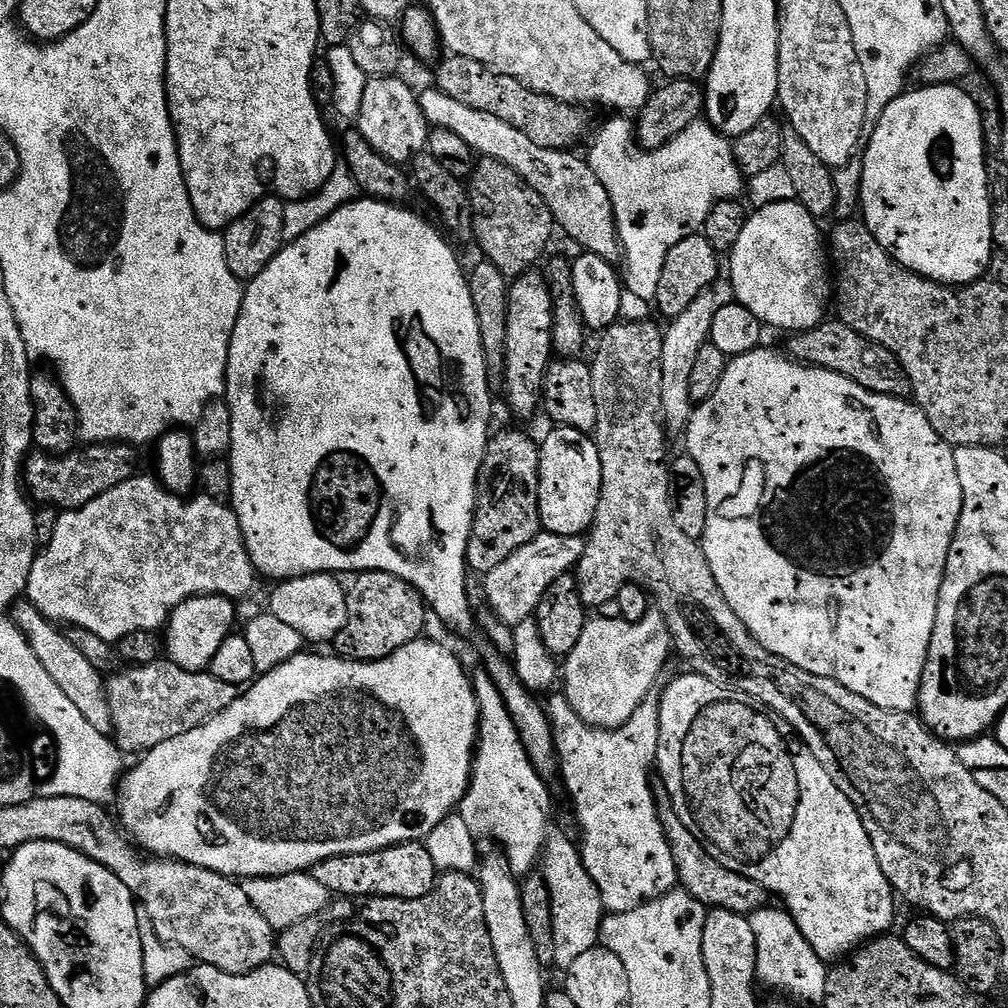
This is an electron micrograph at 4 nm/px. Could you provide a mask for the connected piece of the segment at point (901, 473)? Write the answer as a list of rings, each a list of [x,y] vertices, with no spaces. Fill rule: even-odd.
[[[755,348],[750,354],[731,357],[717,389],[710,398],[693,407],[688,423],[686,452],[698,462],[698,470],[702,470],[706,481],[706,530],[702,547],[710,570],[714,570],[714,582],[718,582],[718,590],[726,594],[730,610],[742,618],[742,626],[746,626],[748,633],[770,650],[770,654],[781,656],[810,674],[830,678],[882,710],[915,713],[922,674],[926,670],[926,654],[934,634],[934,618],[938,614],[938,594],[946,574],[946,558],[962,514],[954,451],[937,437],[934,426],[928,424],[911,399],[882,398],[865,392],[862,386],[850,382],[850,378],[842,378],[842,374],[797,364],[786,358],[783,351],[776,353],[766,348]]]

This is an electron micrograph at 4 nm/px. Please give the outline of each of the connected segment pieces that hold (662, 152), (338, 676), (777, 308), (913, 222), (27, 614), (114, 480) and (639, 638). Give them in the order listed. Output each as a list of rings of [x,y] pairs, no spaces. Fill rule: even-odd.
[[[616,118],[620,120],[608,120],[600,128],[600,133],[596,137],[593,135],[592,149],[586,152],[586,159],[588,165],[594,170],[594,174],[598,174],[598,182],[602,182],[602,186],[606,186],[606,194],[610,194],[610,202],[612,203],[612,209],[614,210],[614,218],[616,219],[616,233],[620,236],[620,247],[622,249],[622,265],[624,264],[624,270],[622,268],[622,283],[624,290],[621,294],[621,310],[620,316],[624,320],[646,320],[649,319],[650,302],[655,301],[658,294],[658,278],[662,278],[662,266],[666,266],[666,254],[670,254],[670,250],[674,250],[674,246],[678,246],[678,242],[682,242],[682,238],[687,236],[695,236],[703,229],[706,222],[706,214],[710,214],[710,210],[718,202],[723,200],[737,199],[743,190],[744,184],[746,184],[745,177],[740,175],[738,166],[736,165],[736,159],[732,153],[732,144],[729,137],[724,136],[721,132],[716,131],[711,124],[707,122],[697,122],[691,124],[685,132],[678,134],[678,138],[668,141],[666,146],[662,146],[658,150],[653,152],[647,150],[641,150],[638,147],[638,141],[634,131],[634,124],[631,119],[628,118]]]
[[[421,638],[394,650],[381,660],[345,660],[339,654],[315,656],[304,650],[282,662],[276,669],[263,673],[241,691],[236,701],[222,714],[210,718],[202,726],[178,738],[162,742],[139,757],[136,769],[125,771],[118,785],[118,823],[137,848],[147,855],[165,860],[181,860],[206,870],[214,870],[233,878],[258,878],[306,872],[326,858],[346,854],[366,854],[374,850],[405,844],[408,840],[423,841],[442,822],[453,815],[472,783],[472,762],[476,755],[476,742],[480,730],[480,711],[472,689],[469,673],[464,673],[460,660],[448,648],[435,644],[429,638]]]
[[[796,200],[790,202],[782,202],[781,204],[771,204],[765,208],[755,209],[749,215],[746,226],[742,230],[742,235],[738,237],[738,242],[734,242],[730,253],[730,259],[732,259],[732,292],[734,295],[735,303],[746,306],[746,310],[750,310],[750,314],[754,314],[754,318],[758,318],[761,325],[767,326],[768,324],[772,328],[781,328],[784,334],[795,334],[797,332],[805,332],[810,330],[816,324],[821,323],[825,319],[826,313],[824,313],[824,291],[829,291],[830,288],[830,268],[826,263],[826,240],[820,237],[820,228],[818,225],[817,217],[811,216],[804,209],[804,207]]]
[[[956,84],[915,90],[894,98],[867,137],[860,169],[862,222],[911,272],[939,284],[973,284],[989,275],[994,251],[983,120],[974,99]]]
[[[21,598],[12,605],[10,618],[22,630],[26,642],[30,642],[30,650],[38,654],[38,662],[46,666],[46,672],[62,689],[62,694],[74,702],[74,706],[85,716],[86,722],[94,726],[94,730],[108,734],[112,730],[112,711],[108,705],[106,680],[94,666],[90,666],[85,655],[77,650],[65,633],[53,621],[47,620],[27,598]]]
[[[88,444],[77,447],[67,456],[32,450],[24,462],[22,483],[37,505],[57,510],[81,508],[86,502],[94,502],[94,498],[106,494],[106,490],[114,490],[137,475],[140,456],[136,452],[139,451],[130,444]]]
[[[655,608],[637,623],[591,617],[578,643],[562,664],[562,692],[568,705],[588,725],[601,731],[621,728],[653,693],[658,676],[672,654],[672,636]]]

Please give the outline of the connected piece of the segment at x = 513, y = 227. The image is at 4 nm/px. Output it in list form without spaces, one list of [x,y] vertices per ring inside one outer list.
[[[481,159],[472,171],[470,191],[474,206],[475,243],[480,243],[483,259],[490,261],[503,276],[515,278],[531,272],[544,256],[554,233],[550,206],[510,166]]]

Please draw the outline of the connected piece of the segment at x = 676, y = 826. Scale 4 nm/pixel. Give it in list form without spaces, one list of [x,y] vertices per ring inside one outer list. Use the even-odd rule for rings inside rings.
[[[660,786],[655,789],[655,793],[658,818],[662,822],[666,842],[670,842],[670,854],[674,854],[674,866],[679,887],[683,891],[689,892],[695,900],[702,902],[704,907],[709,910],[721,908],[730,910],[739,916],[749,917],[758,910],[769,907],[770,893],[762,886],[758,886],[758,882],[754,882],[754,878],[746,878],[734,870],[726,870],[726,866],[722,866],[722,862],[718,862],[718,858],[710,858],[710,850],[706,850],[706,846],[702,842],[698,842],[698,838],[694,838],[694,834],[690,834],[690,830],[686,830],[682,818],[678,818],[678,814],[674,810],[674,802],[668,791]]]

